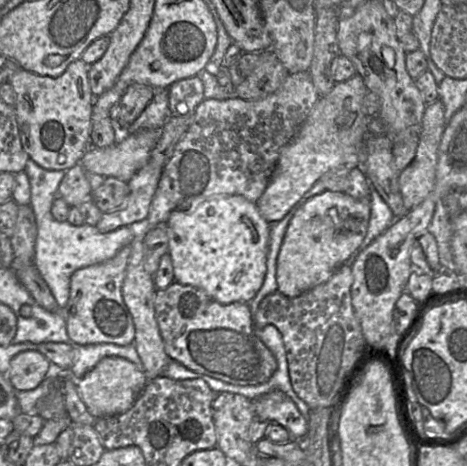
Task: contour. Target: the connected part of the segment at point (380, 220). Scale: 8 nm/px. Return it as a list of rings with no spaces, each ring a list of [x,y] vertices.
[[[370,185],[370,218],[367,233],[361,245],[350,255],[345,264],[351,268],[357,256],[380,236],[395,219],[396,217],[390,207]]]

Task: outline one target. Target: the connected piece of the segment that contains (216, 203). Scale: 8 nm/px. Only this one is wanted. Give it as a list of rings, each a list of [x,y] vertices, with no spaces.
[[[242,195],[215,197],[194,206],[191,211],[172,211],[165,225],[174,281],[203,290],[220,304],[249,303],[255,297],[266,274],[271,227],[260,215],[256,203]]]

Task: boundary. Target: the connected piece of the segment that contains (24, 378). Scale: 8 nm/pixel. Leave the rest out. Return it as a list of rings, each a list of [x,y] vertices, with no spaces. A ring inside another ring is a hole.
[[[39,351],[18,353],[10,361],[7,377],[16,391],[32,390],[50,375],[50,361]]]

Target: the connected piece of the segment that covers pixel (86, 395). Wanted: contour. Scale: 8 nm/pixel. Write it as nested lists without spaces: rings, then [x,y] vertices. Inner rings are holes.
[[[107,356],[77,381],[77,389],[87,412],[97,419],[129,410],[147,383],[145,373],[133,363],[121,357]]]

